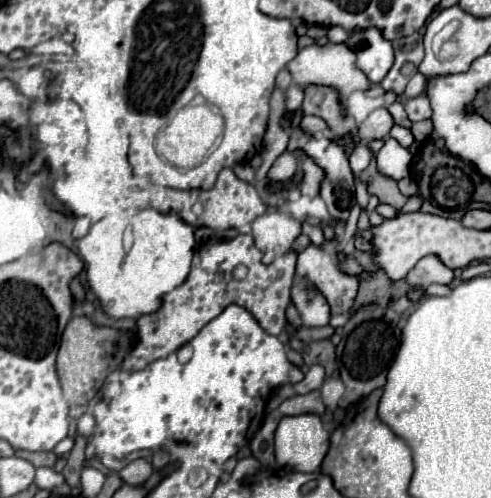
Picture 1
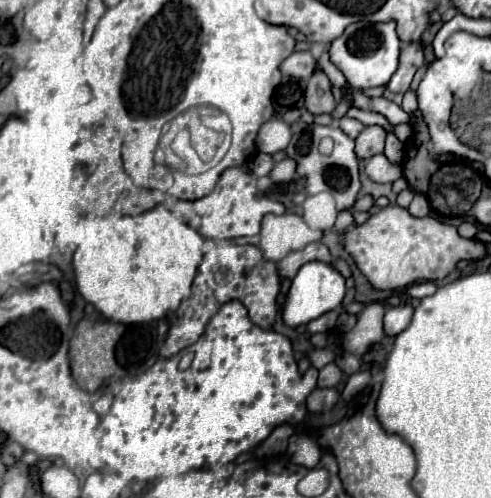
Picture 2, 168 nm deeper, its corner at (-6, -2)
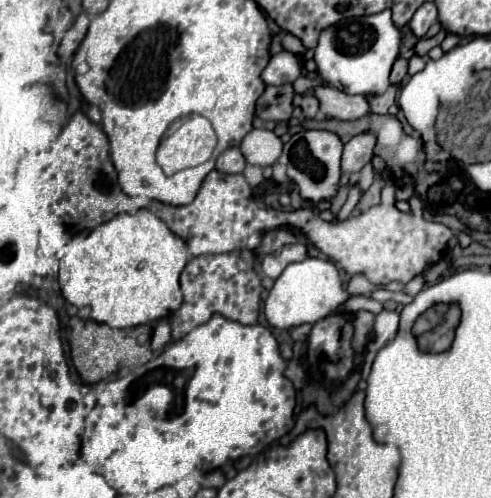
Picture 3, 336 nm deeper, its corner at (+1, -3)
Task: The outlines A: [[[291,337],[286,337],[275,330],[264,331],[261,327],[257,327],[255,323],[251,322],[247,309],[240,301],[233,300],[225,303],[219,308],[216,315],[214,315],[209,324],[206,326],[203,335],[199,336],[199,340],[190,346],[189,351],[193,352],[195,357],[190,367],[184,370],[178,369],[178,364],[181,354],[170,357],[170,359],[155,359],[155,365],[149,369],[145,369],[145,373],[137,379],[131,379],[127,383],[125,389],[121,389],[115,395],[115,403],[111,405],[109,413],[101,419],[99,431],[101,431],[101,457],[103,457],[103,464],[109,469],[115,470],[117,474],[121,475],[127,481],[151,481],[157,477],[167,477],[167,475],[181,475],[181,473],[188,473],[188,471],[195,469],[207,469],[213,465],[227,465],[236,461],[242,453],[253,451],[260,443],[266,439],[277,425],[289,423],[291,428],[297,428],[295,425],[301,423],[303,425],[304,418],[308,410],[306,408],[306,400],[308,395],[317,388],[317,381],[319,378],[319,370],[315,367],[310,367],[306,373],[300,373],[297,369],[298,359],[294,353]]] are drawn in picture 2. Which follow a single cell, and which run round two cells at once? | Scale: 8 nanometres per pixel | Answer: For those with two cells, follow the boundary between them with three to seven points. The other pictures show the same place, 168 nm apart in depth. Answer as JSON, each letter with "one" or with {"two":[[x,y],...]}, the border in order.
{"A":"one"}

